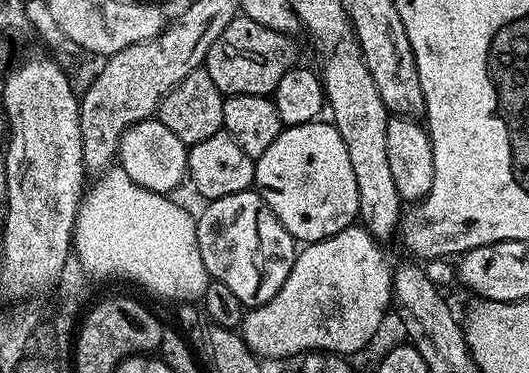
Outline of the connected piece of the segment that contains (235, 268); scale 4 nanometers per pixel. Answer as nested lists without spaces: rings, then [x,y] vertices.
[[[255,189],[234,192],[234,196],[222,196],[211,199],[208,206],[196,218],[198,232],[198,252],[202,252],[202,264],[206,264],[208,277],[213,282],[226,284],[234,296],[245,306],[251,308],[266,304],[286,284],[286,276],[290,276],[290,268],[294,268],[294,260],[298,253],[298,243],[290,232],[274,216],[274,212],[266,204],[266,200]]]

